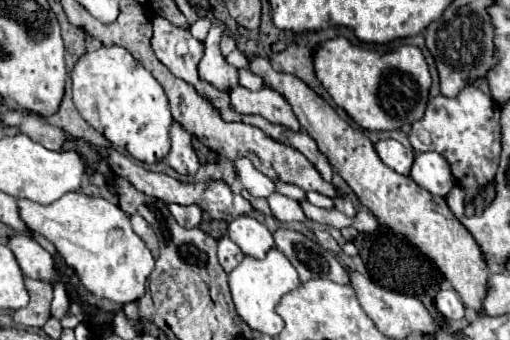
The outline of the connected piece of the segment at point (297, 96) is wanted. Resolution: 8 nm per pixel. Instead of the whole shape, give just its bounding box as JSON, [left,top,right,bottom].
[250,55,490,313]

